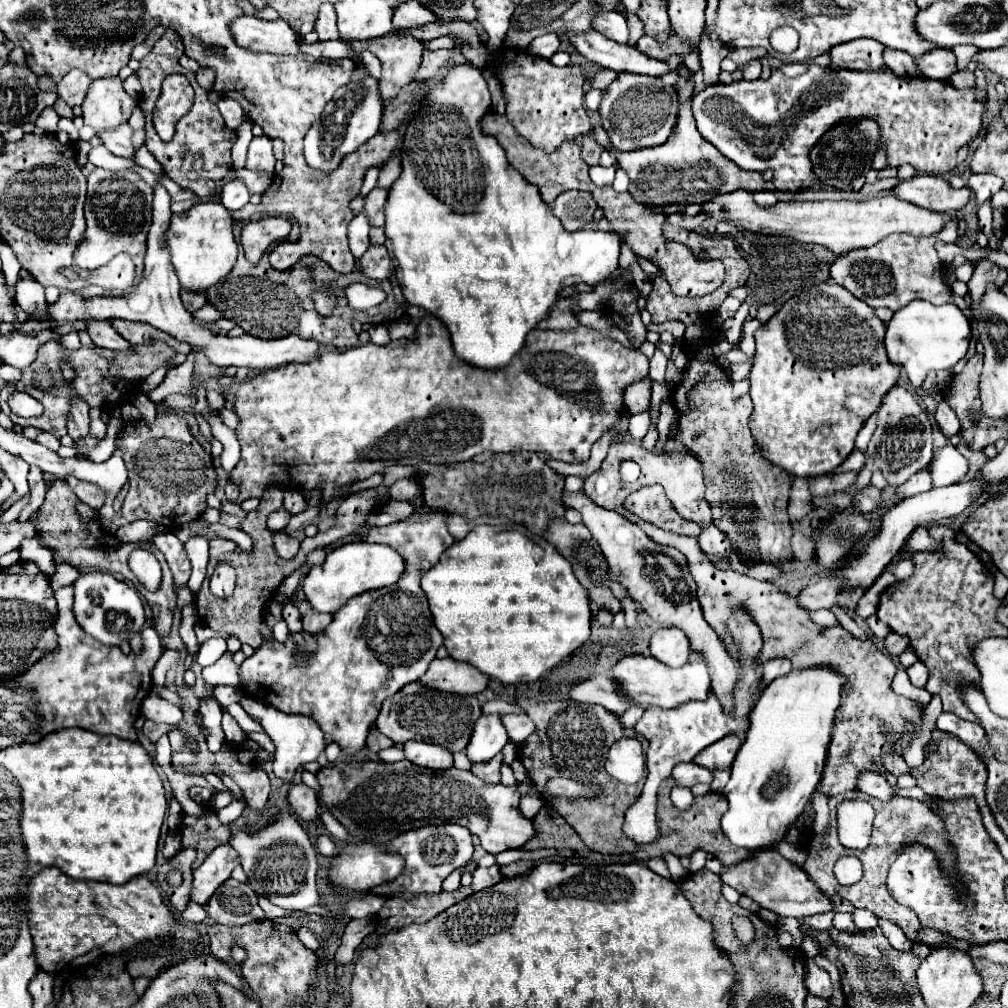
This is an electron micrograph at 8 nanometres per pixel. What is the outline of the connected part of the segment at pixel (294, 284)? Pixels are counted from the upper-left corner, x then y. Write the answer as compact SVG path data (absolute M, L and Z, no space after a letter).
M243 255L237 259L237 265L233 271L223 279L221 285L211 287L207 291L209 303L215 305L227 319L233 319L239 327L245 329L245 333L273 339L273 337L285 337L289 333L297 333L299 327L299 315L303 311L311 311L313 299L311 299L311 275L303 269L303 265L295 265L287 271L275 271L265 255L259 265L249 263Z

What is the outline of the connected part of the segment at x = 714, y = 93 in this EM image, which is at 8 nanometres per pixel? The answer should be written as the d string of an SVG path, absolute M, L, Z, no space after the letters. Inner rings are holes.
M785 63L777 69L771 71L769 79L755 79L755 81L735 81L731 85L713 85L713 87L707 87L703 91L699 91L695 97L693 97L693 113L695 113L695 121L697 121L697 129L701 131L701 135L713 143L727 159L731 159L733 163L737 163L741 169L747 169L747 171L765 171L765 169L773 169L773 186L779 191L789 191L789 193L797 193L801 189L817 189L819 185L823 185L819 181L819 177L813 173L813 163L809 159L809 153L811 149L817 145L817 139L821 139L827 129L835 127L837 123L855 123L855 121L861 121L861 119L873 119L877 121L881 133L879 133L879 139L875 143L875 147L883 147L885 153L887 153L887 165L889 167L901 167L905 163L913 165L919 173L927 173L927 175L945 175L945 173L951 173L957 163L955 163L955 155L957 155L957 149L961 145L969 145L973 139L977 139L981 135L981 131L985 129L985 113L987 113L987 105L985 105L985 99L979 101L977 99L977 89L975 87L969 87L969 89L955 89L949 81L935 81L935 79L925 79L925 77L909 77L909 75L895 75L889 67L881 67L877 71L851 71L851 69L839 69L839 67L821 67L821 65L807 65L807 63Z

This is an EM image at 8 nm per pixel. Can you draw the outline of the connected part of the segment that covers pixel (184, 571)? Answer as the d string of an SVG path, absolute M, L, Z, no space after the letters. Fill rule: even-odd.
M173 533L155 535L153 543L165 555L165 559L167 559L171 571L173 571L173 577L175 577L175 587L173 589L177 593L181 587L187 585L189 575L191 575L191 563L187 559L185 547L183 547L183 543Z

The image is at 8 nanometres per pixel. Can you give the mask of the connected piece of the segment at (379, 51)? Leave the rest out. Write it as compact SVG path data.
M397 31L361 41L361 51L369 50L381 61L379 89L387 105L403 85L409 85L421 63L423 41L413 35L399 35Z

